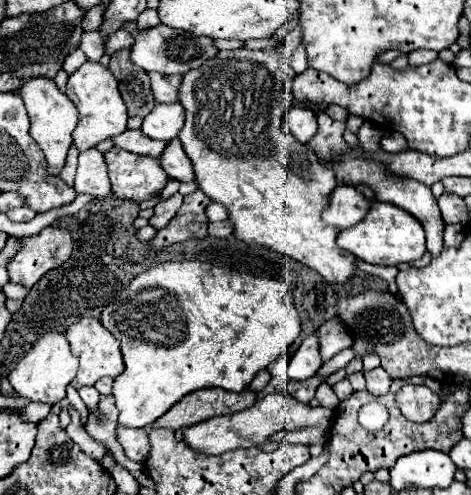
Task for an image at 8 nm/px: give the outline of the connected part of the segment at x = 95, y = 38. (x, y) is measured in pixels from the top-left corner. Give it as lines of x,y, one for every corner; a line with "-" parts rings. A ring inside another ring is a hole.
84,31
80,39
80,49
86,53
90,61
98,61
104,55
104,39
102,33
96,31

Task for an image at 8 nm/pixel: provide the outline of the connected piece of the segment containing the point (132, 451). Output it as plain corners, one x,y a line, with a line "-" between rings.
118,425
118,441
124,447
124,453
128,459
136,463
144,463
150,449
144,429
124,429

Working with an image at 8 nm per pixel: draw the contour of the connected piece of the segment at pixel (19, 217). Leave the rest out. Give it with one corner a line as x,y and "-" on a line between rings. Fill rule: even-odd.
18,207
18,209
8,211
6,215
8,215
10,221
30,221
30,219
34,219
36,211
32,211
30,207

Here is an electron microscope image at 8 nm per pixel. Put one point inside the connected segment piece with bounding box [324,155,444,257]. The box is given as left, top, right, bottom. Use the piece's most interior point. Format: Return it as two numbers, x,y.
415,197

